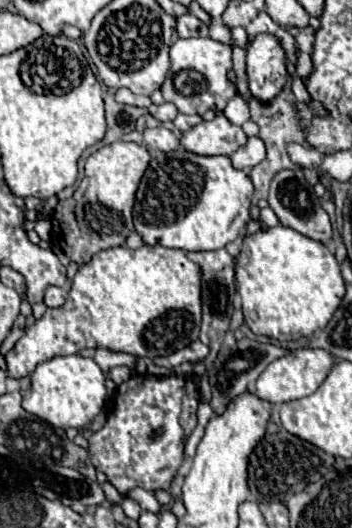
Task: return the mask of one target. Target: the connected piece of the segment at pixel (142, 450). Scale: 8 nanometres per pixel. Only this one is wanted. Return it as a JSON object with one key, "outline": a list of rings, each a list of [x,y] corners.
{"outline":[[[131,375],[129,381],[117,387],[113,409],[107,417],[107,423],[101,431],[91,433],[89,437],[89,457],[97,471],[103,471],[109,483],[125,495],[133,487],[143,487],[153,493],[157,489],[167,489],[173,481],[173,475],[183,463],[183,443],[189,437],[191,429],[197,425],[197,405],[199,405],[199,385],[193,377],[155,377],[155,375]]]}

